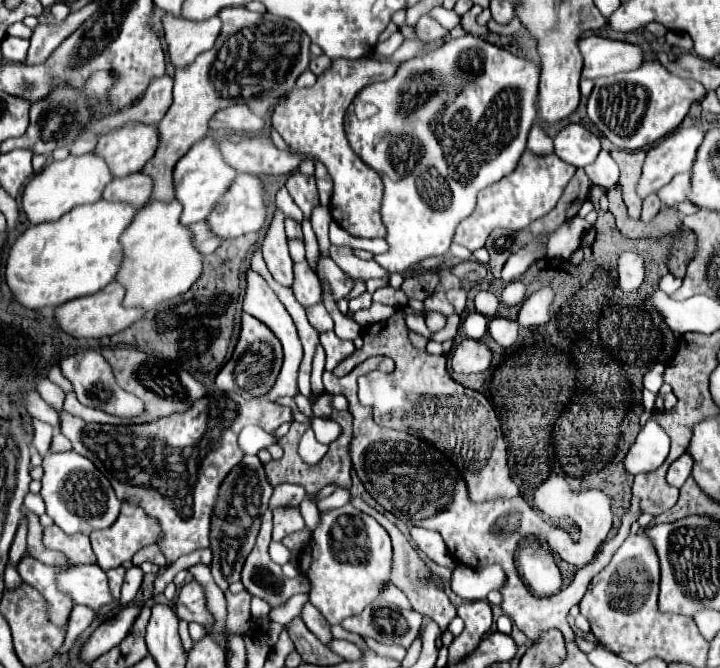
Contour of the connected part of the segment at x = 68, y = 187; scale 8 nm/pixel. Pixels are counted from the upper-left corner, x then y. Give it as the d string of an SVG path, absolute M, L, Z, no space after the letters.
M93 151L85 155L69 155L63 161L53 161L29 181L23 191L23 211L33 225L43 221L57 221L77 205L99 201L103 189L107 187L107 183L111 183L111 179L113 175L101 155L95 155Z

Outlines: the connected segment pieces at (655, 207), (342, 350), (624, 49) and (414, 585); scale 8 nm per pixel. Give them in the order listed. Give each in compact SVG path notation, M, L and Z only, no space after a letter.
M647 195L647 199L643 201L643 213L641 213L641 219L643 221L651 221L661 209L661 201L657 195Z
M321 333L319 341L321 341L321 345L323 345L325 353L327 353L327 365L325 365L327 371L333 371L335 365L337 365L341 359L345 359L349 353L355 351L353 341L343 341L343 339L339 339L335 333Z
M597 35L579 39L579 51L583 55L583 77L599 79L637 69L643 61L641 49L629 43L603 39Z
M351 497L351 503L359 509L359 511L363 511L363 513L369 513L371 517L375 517L383 527L385 527L385 531L389 533L389 537L391 537L391 541L393 541L393 567L391 567L391 581L409 597L409 601L411 601L411 605L413 605L413 609L415 611L419 611L421 615L425 615L425 617L429 617L429 619L433 619L437 625L439 625L439 629L441 629L441 633L445 633L445 629L447 629L447 625L455 619L455 615L457 615L457 611L455 611L455 607L453 607L453 603L449 601L449 597L443 593L443 591L439 591L435 585L433 585L433 581L431 579L425 579L423 575L427 573L427 567L425 567L425 563L419 559L419 553L417 553L417 549L407 541L407 537L385 517L385 515L381 515L379 511L375 511L371 505L367 505L363 499L359 499L359 497Z

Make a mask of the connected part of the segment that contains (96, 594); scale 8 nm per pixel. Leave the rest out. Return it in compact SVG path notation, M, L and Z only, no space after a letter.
M73 565L57 573L57 587L73 599L73 603L99 609L101 605L111 603L111 593L107 585L105 571L95 565Z

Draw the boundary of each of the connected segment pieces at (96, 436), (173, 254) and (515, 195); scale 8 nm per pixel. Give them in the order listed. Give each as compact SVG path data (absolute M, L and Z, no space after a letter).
M207 391L203 399L197 399L187 411L167 415L149 423L135 425L97 425L87 423L81 417L75 417L67 411L59 411L59 429L65 437L71 439L73 451L87 457L113 485L117 497L127 503L135 503L141 507L151 519L155 519L161 527L161 535L157 545L165 555L167 563L175 563L179 557L189 555L197 549L205 549L211 545L211 515L215 509L215 499L219 497L219 483L223 483L227 471L239 465L245 453L237 445L239 431L247 425L259 425L267 433L273 433L283 423L293 421L291 409L267 399L243 399L233 391Z
M177 199L171 203L151 201L137 211L133 223L121 235L125 259L115 279L127 289L127 307L153 309L167 299L187 293L187 289L199 279L203 271L203 255L199 255L193 245L191 229L179 223L181 211L183 207Z
M525 151L513 173L505 175L499 183L493 183L491 187L479 193L475 211L459 223L453 241L467 247L469 251L475 251L485 245L487 235L497 227L507 229L527 227L535 219L547 215L557 205L571 177L573 177L573 165L567 165L555 153L549 157L535 157L529 151Z

